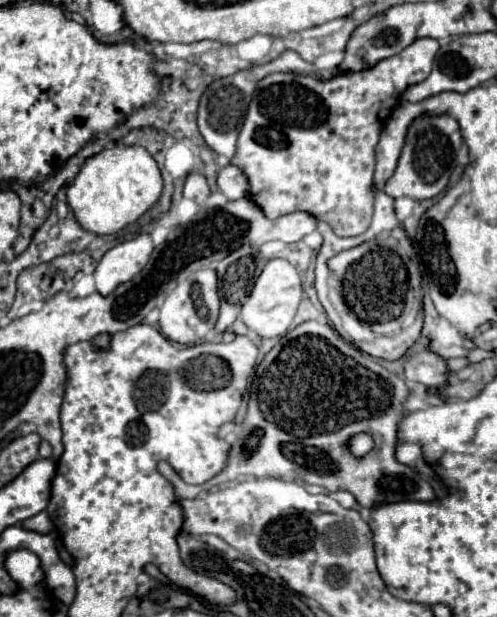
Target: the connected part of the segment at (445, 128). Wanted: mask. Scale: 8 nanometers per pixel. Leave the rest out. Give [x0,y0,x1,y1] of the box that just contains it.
[385,114,463,200]

